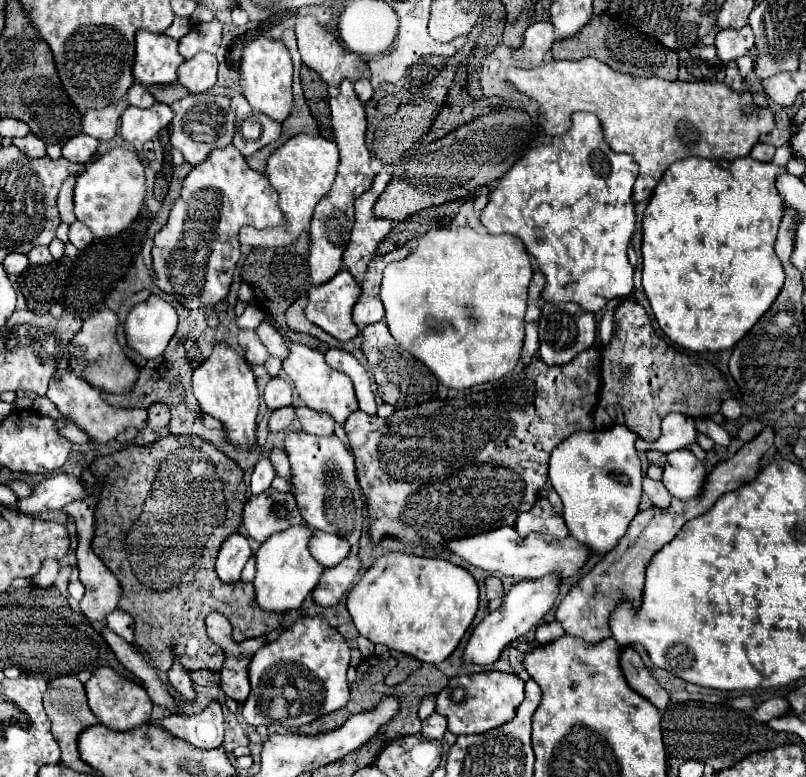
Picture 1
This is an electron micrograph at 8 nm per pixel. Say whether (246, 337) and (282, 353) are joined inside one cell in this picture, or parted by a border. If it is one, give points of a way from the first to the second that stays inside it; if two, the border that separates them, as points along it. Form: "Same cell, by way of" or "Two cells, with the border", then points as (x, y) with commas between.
Two cells, with the border (256, 331), (256, 334), (260, 337), (262, 344), (264, 344), (264, 346), (268, 349), (268, 352), (271, 355)

